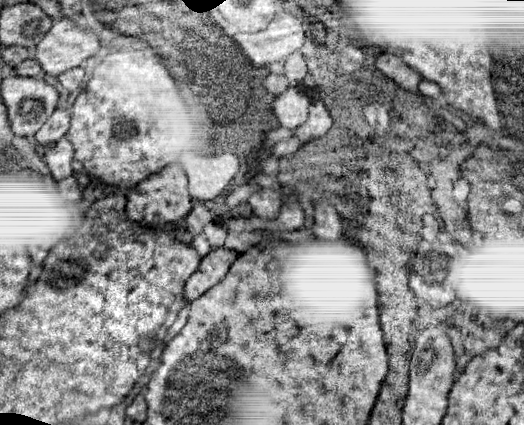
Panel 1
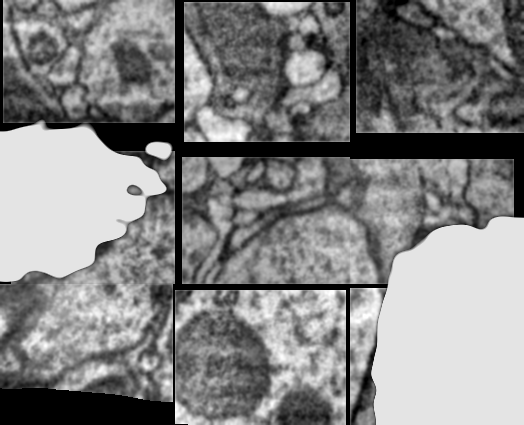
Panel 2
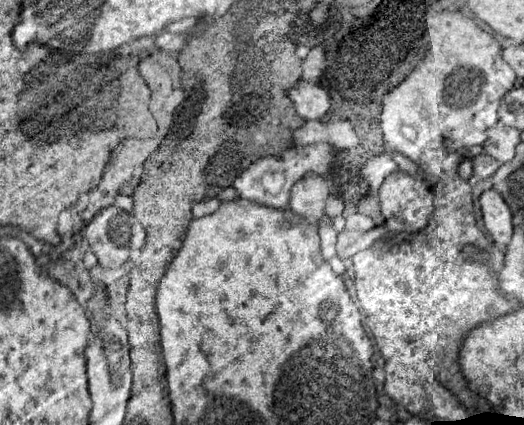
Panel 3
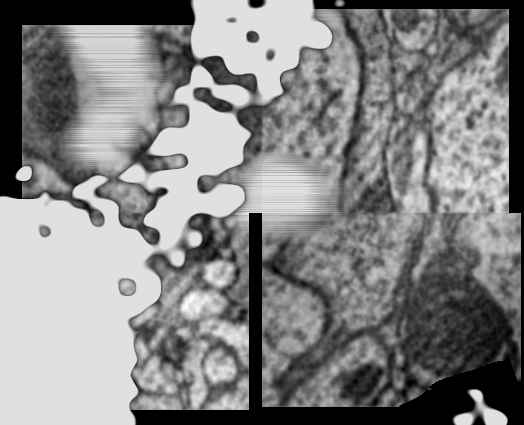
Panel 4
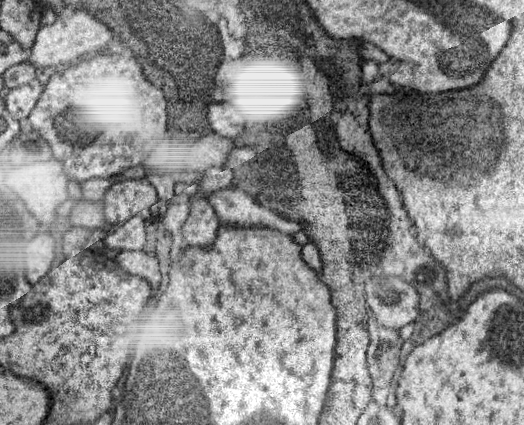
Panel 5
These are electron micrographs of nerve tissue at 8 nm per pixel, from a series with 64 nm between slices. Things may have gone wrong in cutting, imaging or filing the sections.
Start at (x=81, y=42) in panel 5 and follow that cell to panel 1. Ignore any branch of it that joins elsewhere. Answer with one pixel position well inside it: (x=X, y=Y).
(x=67, y=46)

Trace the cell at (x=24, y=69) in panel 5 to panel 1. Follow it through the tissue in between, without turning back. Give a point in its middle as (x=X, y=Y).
(x=30, y=68)

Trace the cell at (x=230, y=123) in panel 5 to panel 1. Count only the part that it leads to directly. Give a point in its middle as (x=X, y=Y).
(x=290, y=109)

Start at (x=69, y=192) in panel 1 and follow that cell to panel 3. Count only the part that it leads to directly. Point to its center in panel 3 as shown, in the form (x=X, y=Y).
(x=483, y=166)

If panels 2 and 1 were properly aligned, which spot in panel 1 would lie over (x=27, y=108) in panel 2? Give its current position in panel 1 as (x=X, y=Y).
(x=15, y=165)

